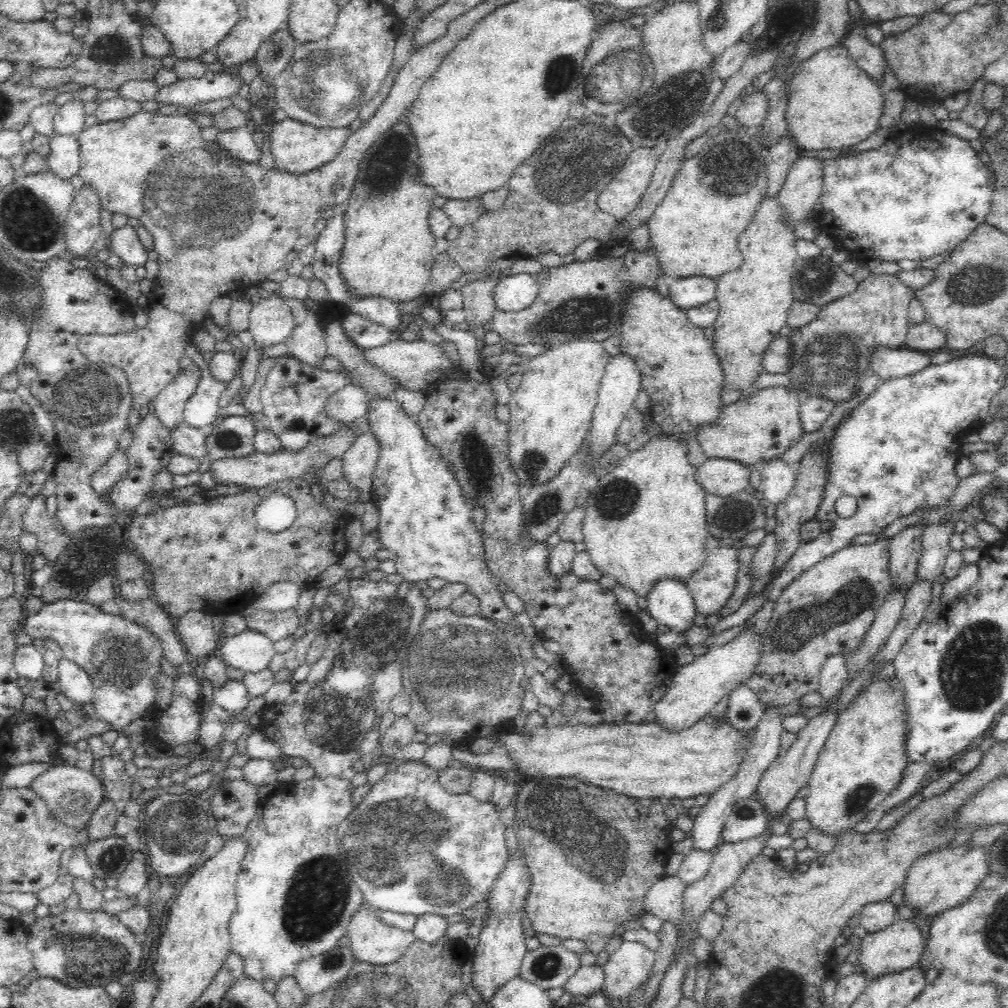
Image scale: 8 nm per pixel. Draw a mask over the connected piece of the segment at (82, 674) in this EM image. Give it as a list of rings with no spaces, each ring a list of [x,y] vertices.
[[[66,658],[60,660],[56,687],[68,699],[81,706],[90,703],[93,697],[93,682],[90,675]]]

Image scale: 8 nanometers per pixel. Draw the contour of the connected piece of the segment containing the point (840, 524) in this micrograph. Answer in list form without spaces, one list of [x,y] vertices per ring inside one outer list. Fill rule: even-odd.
[[[964,356],[964,358],[954,358],[951,359],[947,364],[930,364],[928,367],[923,368],[921,372],[909,375],[902,376],[899,378],[889,379],[887,382],[879,383],[875,392],[872,393],[864,402],[862,402],[859,406],[856,406],[846,416],[843,418],[840,423],[834,429],[834,436],[828,440],[820,440],[816,444],[814,444],[810,450],[818,451],[818,453],[824,453],[824,457],[828,459],[828,466],[826,466],[826,470],[828,471],[828,478],[826,478],[826,486],[824,486],[824,496],[822,503],[820,504],[819,510],[815,515],[815,518],[819,522],[823,521],[832,521],[834,522],[834,526],[830,528],[827,532],[823,532],[818,538],[815,538],[813,541],[807,543],[801,543],[801,545],[796,549],[796,552],[792,555],[792,558],[788,560],[785,564],[785,567],[779,572],[779,575],[772,581],[770,581],[764,589],[752,596],[750,599],[746,599],[744,604],[739,606],[739,609],[732,614],[728,614],[724,618],[720,618],[717,624],[711,626],[711,632],[714,635],[720,634],[723,630],[727,628],[732,628],[732,626],[737,627],[739,624],[747,621],[756,611],[760,609],[763,602],[766,598],[776,600],[781,592],[788,586],[791,582],[794,582],[800,574],[802,574],[808,567],[814,566],[817,562],[820,562],[823,558],[827,556],[833,555],[837,550],[843,549],[845,546],[852,544],[852,538],[854,536],[858,536],[858,534],[878,534],[880,531],[884,530],[885,526],[888,526],[891,522],[896,521],[898,518],[902,518],[902,516],[908,516],[908,514],[912,514],[912,512],[927,512],[936,510],[939,507],[946,507],[949,502],[950,496],[954,492],[954,489],[958,486],[960,481],[960,477],[956,475],[954,471],[954,466],[958,462],[958,460],[964,455],[963,452],[963,444],[964,440],[967,436],[972,435],[973,433],[978,432],[986,422],[987,417],[991,415],[990,406],[992,398],[1000,393],[1000,390],[1005,388],[1007,373],[1004,372],[1004,368],[998,364],[998,360],[996,358],[987,357],[987,356]],[[841,496],[854,496],[858,501],[858,509],[853,516],[850,518],[840,518],[835,511],[835,504]]]

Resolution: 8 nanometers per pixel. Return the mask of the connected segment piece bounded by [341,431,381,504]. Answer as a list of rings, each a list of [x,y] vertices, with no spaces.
[[[366,432],[356,438],[356,441],[342,456],[343,478],[350,483],[350,488],[358,488],[360,500],[366,504],[372,500],[370,489],[373,488],[373,474],[376,460],[381,454],[381,445],[375,434]]]

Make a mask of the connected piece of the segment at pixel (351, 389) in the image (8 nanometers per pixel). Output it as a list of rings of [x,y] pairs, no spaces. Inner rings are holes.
[[[348,384],[338,390],[327,401],[325,414],[347,426],[359,418],[366,418],[369,412],[369,396],[360,385]]]

